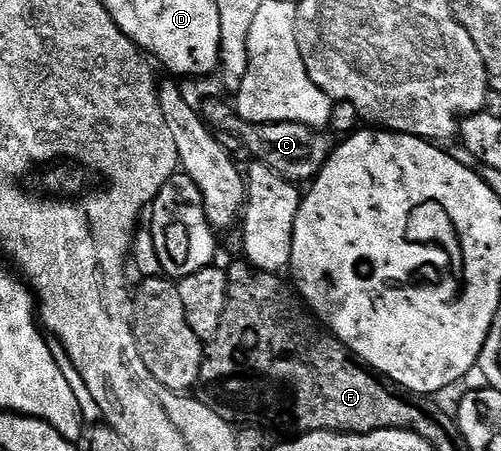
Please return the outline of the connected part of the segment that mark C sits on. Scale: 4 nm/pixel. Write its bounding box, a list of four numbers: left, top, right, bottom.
[202,97,334,183]

